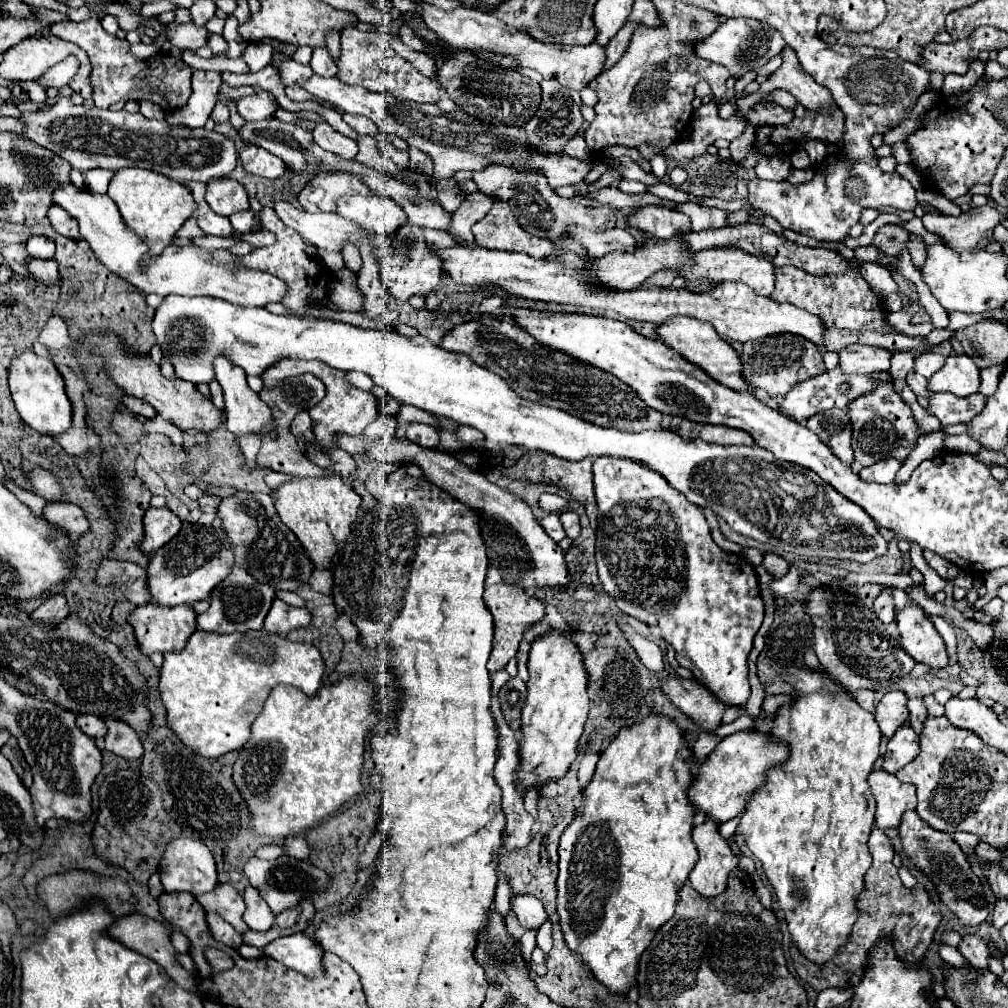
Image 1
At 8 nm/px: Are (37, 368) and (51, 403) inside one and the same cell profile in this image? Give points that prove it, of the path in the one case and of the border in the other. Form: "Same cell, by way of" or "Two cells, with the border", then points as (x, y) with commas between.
Same cell, by way of (45, 397)

